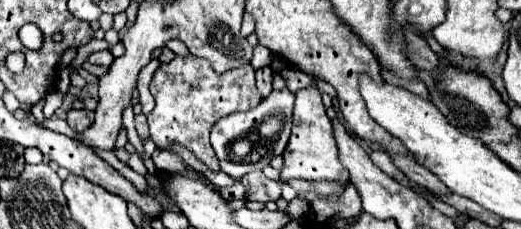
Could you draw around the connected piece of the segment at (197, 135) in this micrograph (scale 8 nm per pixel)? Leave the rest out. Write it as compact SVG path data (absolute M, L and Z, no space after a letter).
M191 53L185 57L175 55L171 63L161 63L151 81L151 93L155 97L155 109L147 115L147 121L153 143L167 151L173 145L183 145L211 171L219 171L219 161L209 143L211 127L225 115L253 109L261 101L251 65L241 65L227 73L215 73L207 59Z

